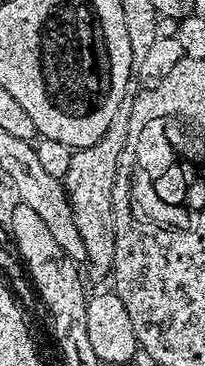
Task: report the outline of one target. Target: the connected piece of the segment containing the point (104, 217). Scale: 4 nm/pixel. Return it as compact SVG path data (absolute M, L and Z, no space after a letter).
M127 95L119 103L119 111L115 111L115 119L111 119L111 127L103 131L99 143L74 152L71 167L67 167L67 175L63 179L65 194L69 196L71 211L75 215L75 223L83 239L87 266L89 265L90 271L97 277L108 278L115 259L113 188L115 187L115 175L121 168L121 155L125 152L132 110L133 97Z

